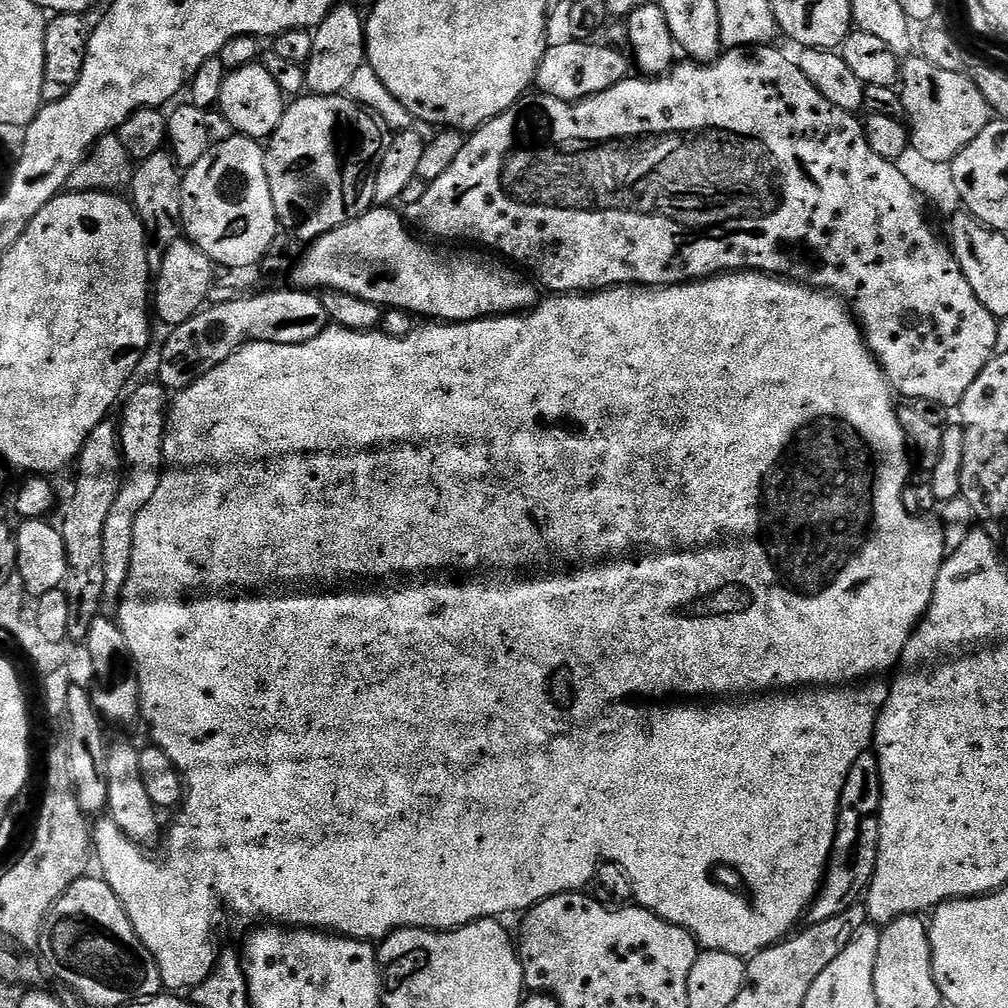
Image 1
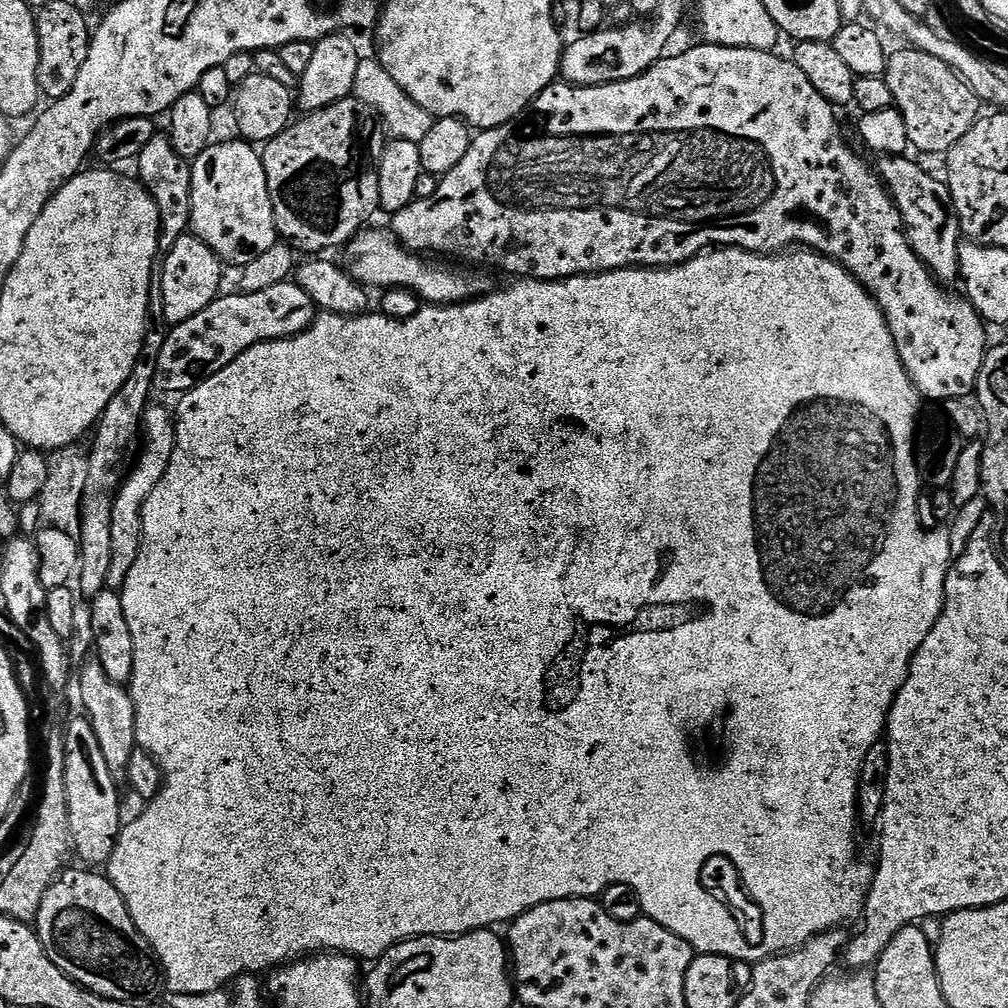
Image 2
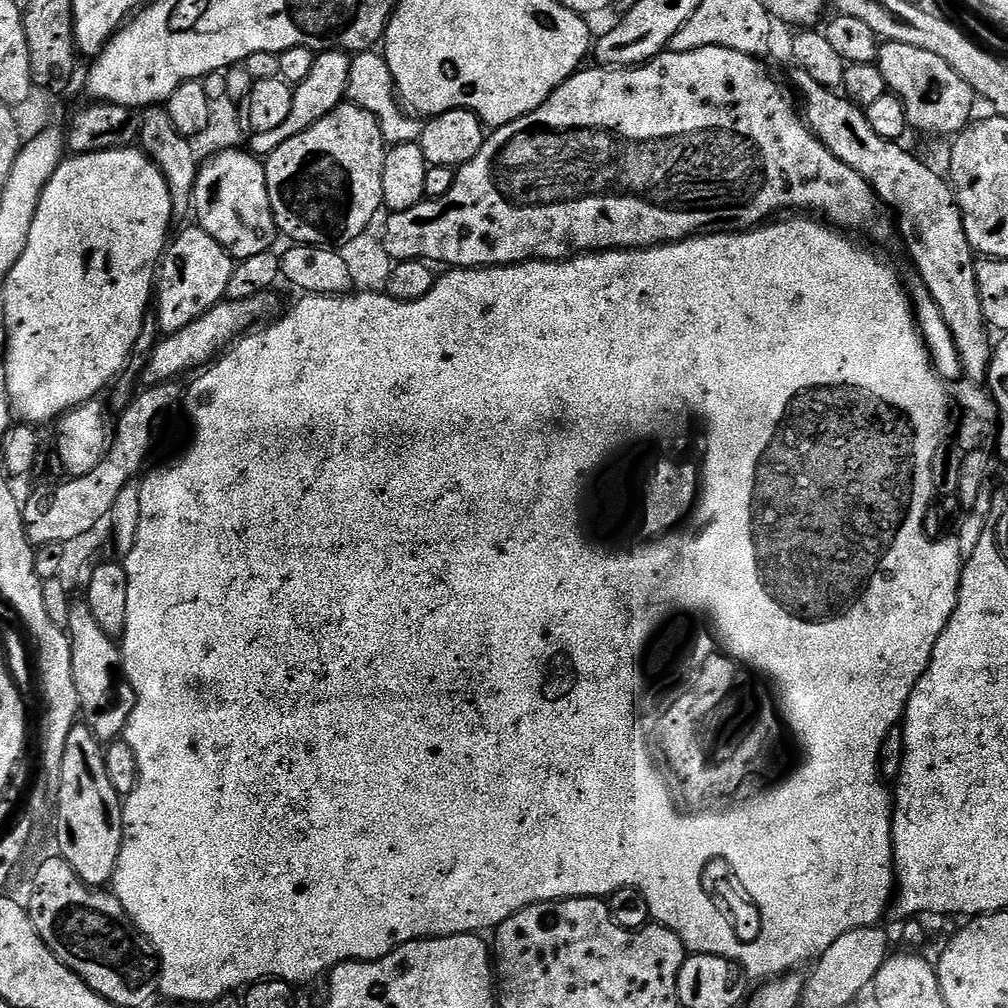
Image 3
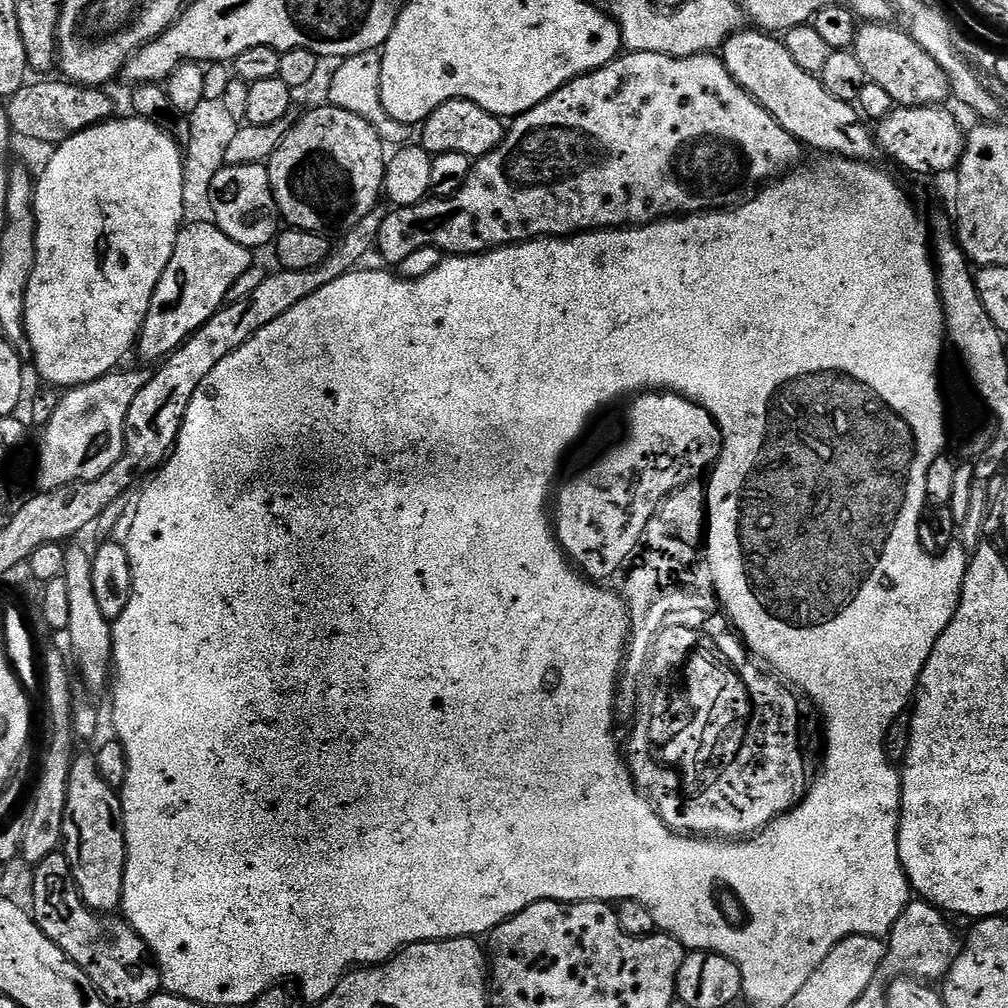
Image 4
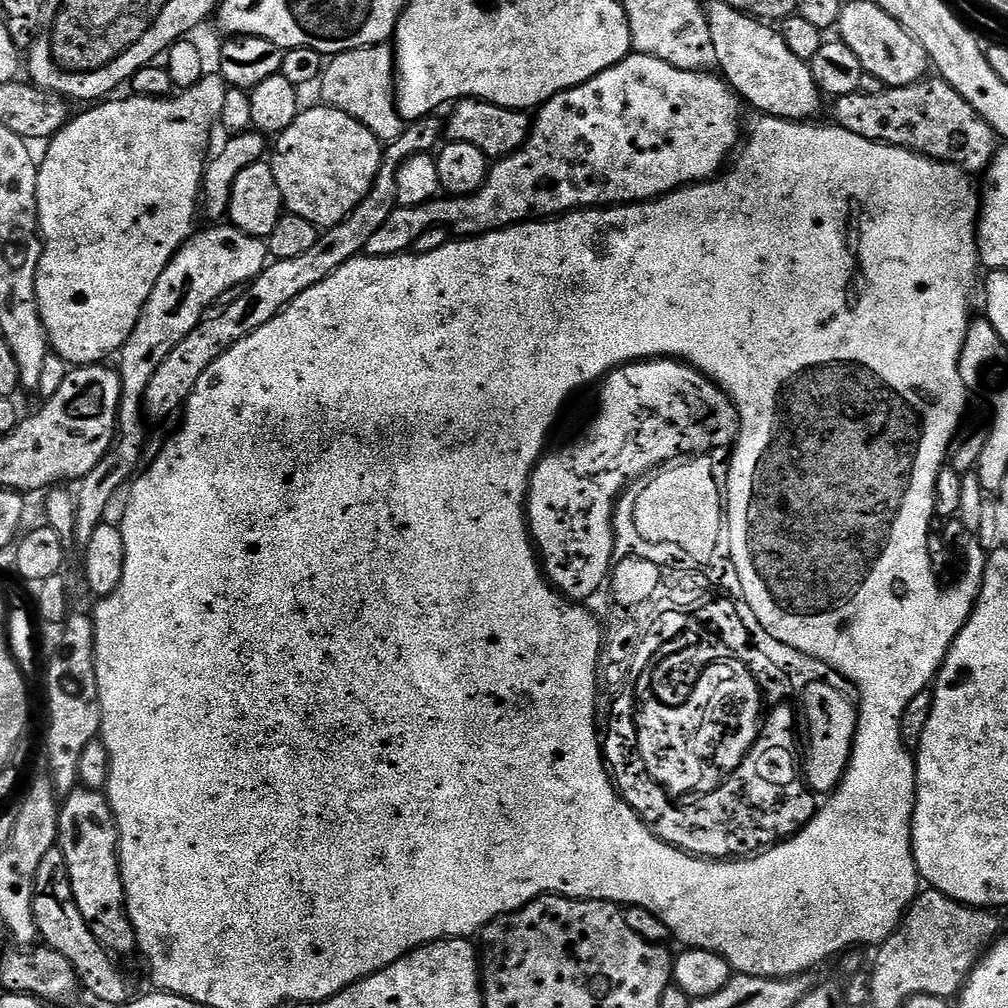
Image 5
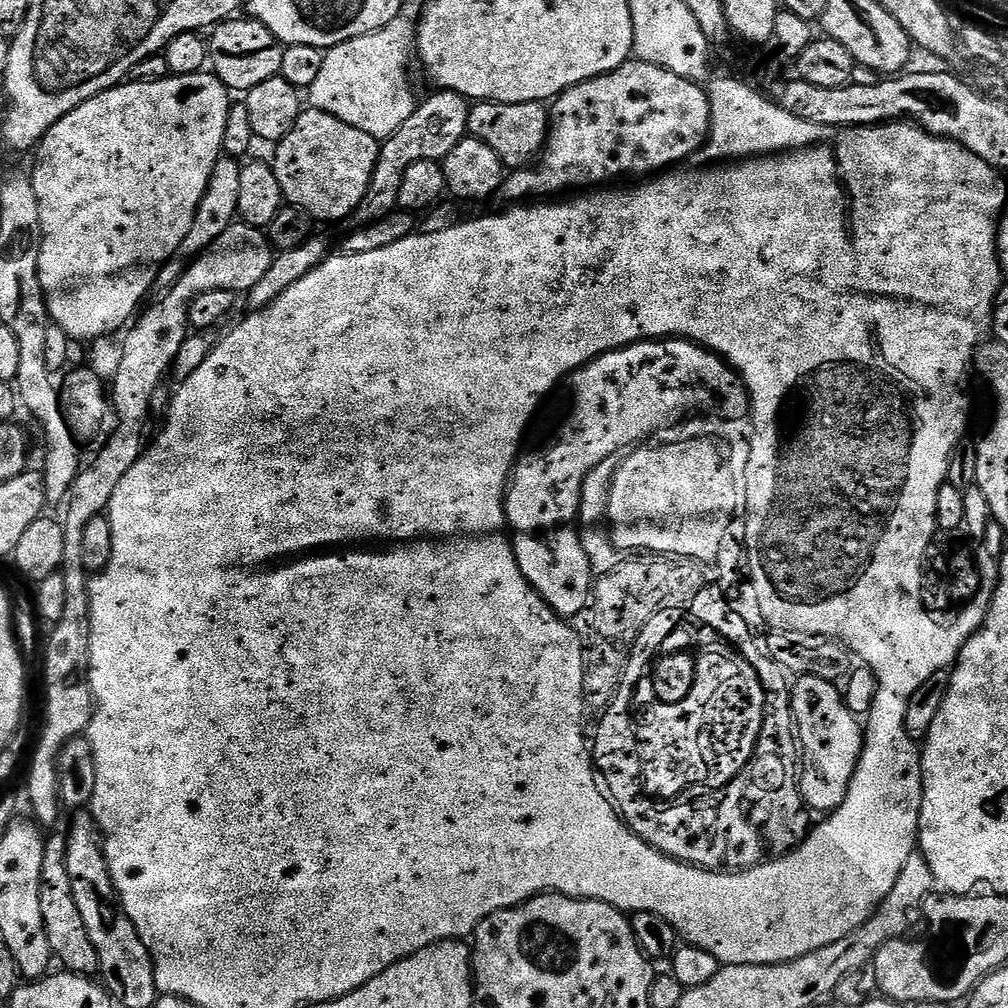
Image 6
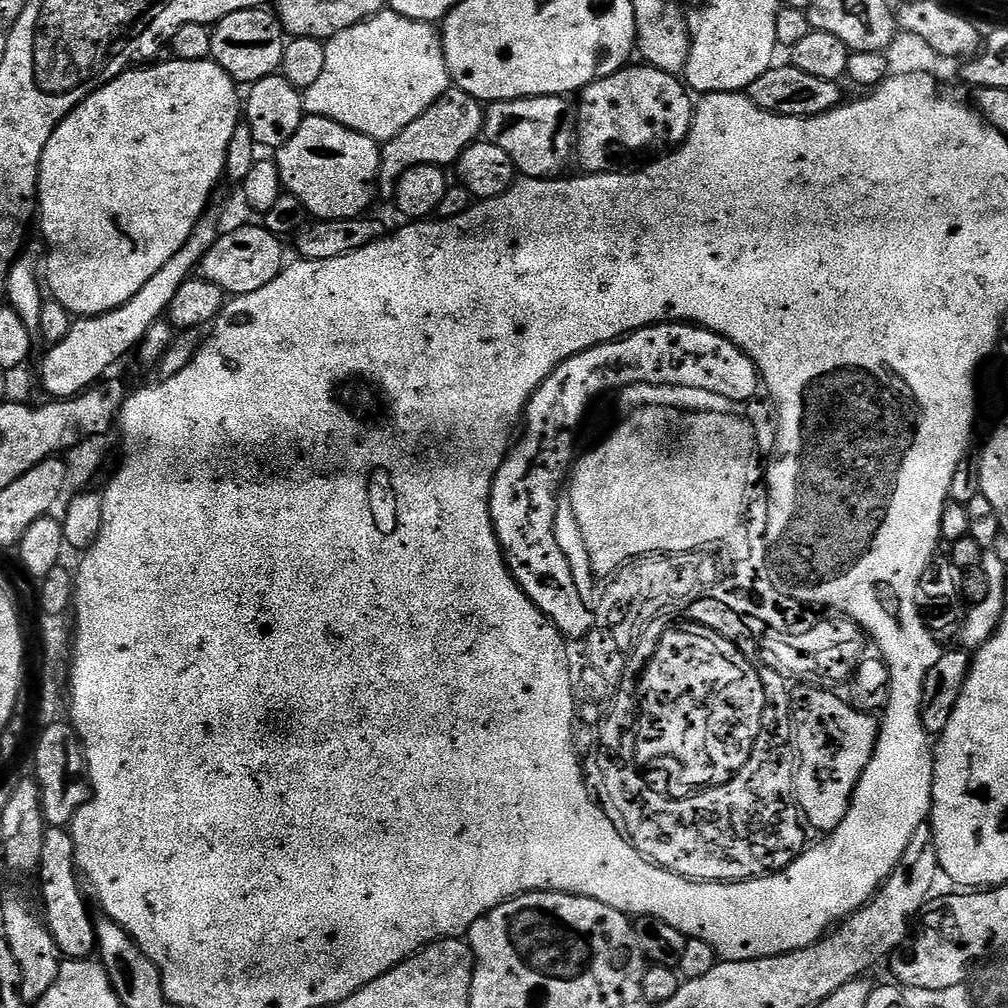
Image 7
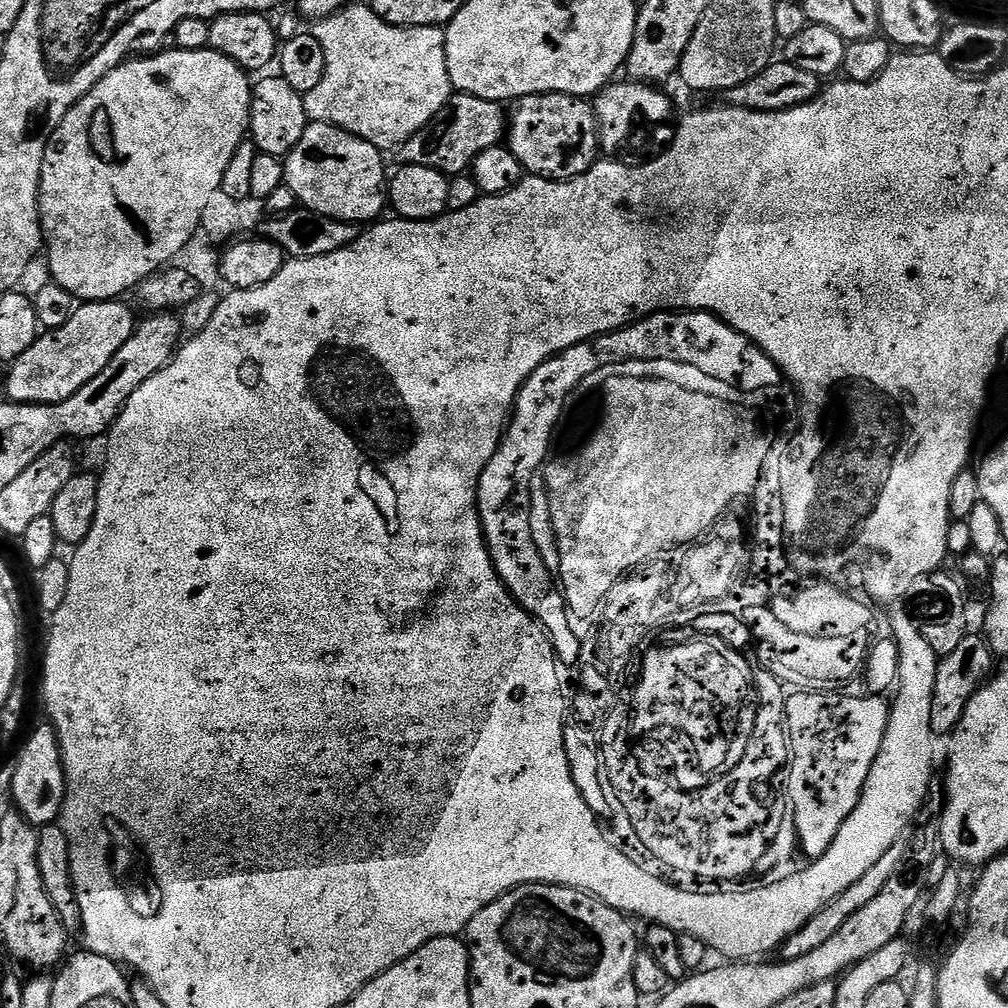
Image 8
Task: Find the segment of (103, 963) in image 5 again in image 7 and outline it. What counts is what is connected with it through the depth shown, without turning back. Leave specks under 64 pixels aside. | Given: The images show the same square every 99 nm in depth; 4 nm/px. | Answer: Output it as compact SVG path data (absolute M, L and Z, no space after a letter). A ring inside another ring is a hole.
M49 827L46 838L42 838L42 858L38 877L44 883L40 896L44 899L42 915L50 934L58 946L61 957L70 960L87 960L97 951L96 925L94 916L88 913L84 892L80 889L78 865L76 862L76 840L68 828ZM76 876L77 880L76 881ZM80 883L80 884L79 884Z

